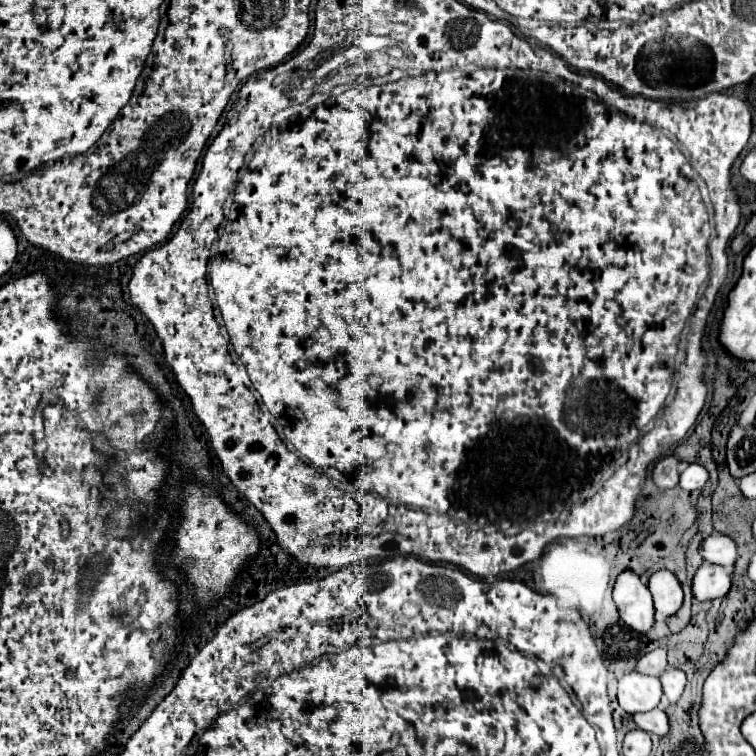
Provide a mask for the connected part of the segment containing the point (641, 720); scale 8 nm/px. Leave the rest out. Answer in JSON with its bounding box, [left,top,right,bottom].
[633,708,669,736]

